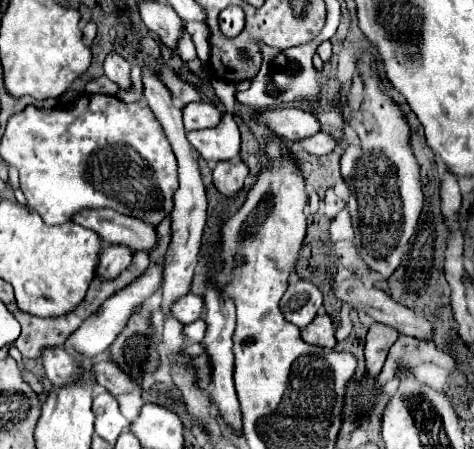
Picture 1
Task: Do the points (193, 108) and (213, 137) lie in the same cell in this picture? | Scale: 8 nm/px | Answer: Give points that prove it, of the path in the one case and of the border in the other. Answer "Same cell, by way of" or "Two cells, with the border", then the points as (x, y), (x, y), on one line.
Two cells, with the border (187, 133), (205, 130), (208, 128), (215, 128), (222, 121), (224, 112)

